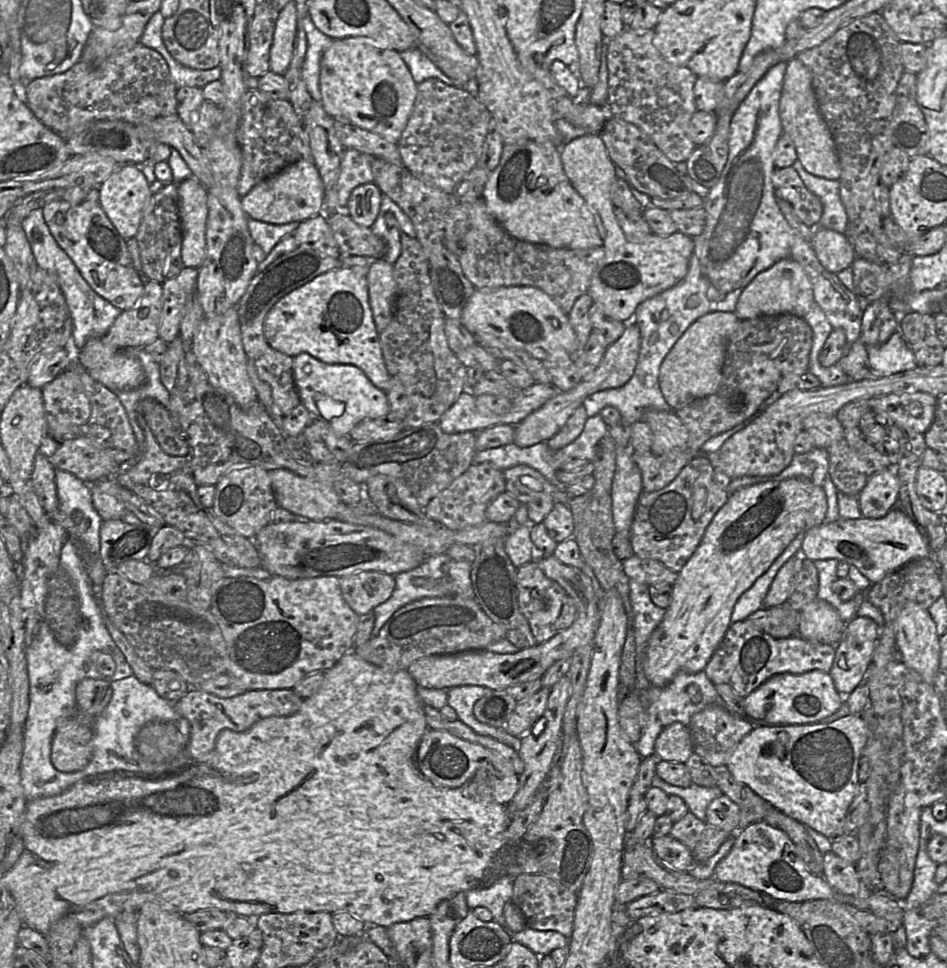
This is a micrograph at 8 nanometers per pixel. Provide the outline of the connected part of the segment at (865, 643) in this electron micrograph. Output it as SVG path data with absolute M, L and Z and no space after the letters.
M856 617L845 624L842 637L836 643L836 655L833 666L828 672L841 697L853 692L869 671L881 627L871 617Z

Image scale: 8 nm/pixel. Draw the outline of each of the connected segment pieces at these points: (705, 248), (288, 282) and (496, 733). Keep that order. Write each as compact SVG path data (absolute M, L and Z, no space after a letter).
M780 62L770 68L767 73L755 84L747 97L741 102L734 113L730 123L729 154L725 167L717 183L709 189L704 199L703 207L707 212L707 220L704 231L694 237L694 250L690 259L689 268L685 278L675 286L658 293L641 302L634 313L633 323L640 330L641 346L638 361L633 376L624 385L617 388L601 390L589 395L582 405L586 408L588 418L582 433L567 446L553 450L547 442L539 442L532 446L520 447L515 443L509 443L496 448L476 450L473 462L488 462L501 470L516 465L527 465L540 472L551 484L560 490L566 491L566 486L558 480L556 473L561 466L573 459L580 458L593 462L595 447L600 439L608 435L609 427L600 416L600 412L606 406L615 407L622 422L632 425L642 420L648 409L659 411L672 411L665 401L659 387L660 367L669 351L698 318L715 311L735 312L738 299L745 287L760 272L770 268L782 259L792 259L798 262L805 270L813 287L815 303L810 311L803 317L810 325L813 333L810 359L819 358L819 353L833 329L843 329L848 344L861 341L861 325L865 306L869 303L864 296L853 294L837 277L837 274L827 271L819 262L812 241L805 240L788 223L777 203L772 183L772 174L775 170L774 152L777 141L783 134L783 127L779 113L779 103L782 93L784 75L787 62Z
M298 244L295 250L279 256L264 270L258 271L236 305L242 344L248 362L255 366L258 378L266 382L271 388L273 419L274 416L289 414L301 402L294 382L293 357L273 349L268 344L264 336L265 319L271 308L282 297L310 282L315 277L340 268L342 268L342 265L338 259L321 255L306 245Z
M476 685L455 686L447 689L447 705L452 707L458 720L472 728L476 733L490 736L518 750L520 737L508 733L502 727L494 727L480 722L473 713L475 703L490 694L493 690Z

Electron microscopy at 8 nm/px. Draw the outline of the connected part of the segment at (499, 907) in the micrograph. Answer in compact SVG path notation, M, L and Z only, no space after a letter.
M505 875L488 887L469 890L465 893L470 910L476 907L489 909L493 915L493 921L507 929L504 919L504 907L512 899L513 877Z

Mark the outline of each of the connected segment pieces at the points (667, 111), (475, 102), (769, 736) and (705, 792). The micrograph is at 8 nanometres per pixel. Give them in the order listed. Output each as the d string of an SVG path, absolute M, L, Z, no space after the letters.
M625 29L608 42L606 62L608 67L607 103L612 117L632 123L645 132L655 145L676 164L685 162L697 147L690 137L691 119L697 112L694 86L698 76L687 67L669 63L653 44L653 29Z
M437 78L417 86L412 112L396 142L403 167L416 179L450 194L479 160L492 116L475 94Z
M858 714L824 724L756 724L734 748L725 766L736 781L751 788L776 809L832 840L846 833L844 819L860 783L859 759L868 738L869 729L862 715Z
M657 775L653 778L652 785L662 789L668 795L676 795L682 798L687 804L689 811L705 822L708 805L722 794L716 787L705 787L694 783L688 787L674 786Z

